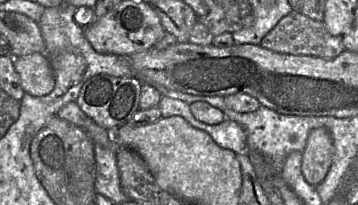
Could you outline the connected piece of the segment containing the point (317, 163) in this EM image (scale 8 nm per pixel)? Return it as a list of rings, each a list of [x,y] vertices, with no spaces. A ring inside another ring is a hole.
[[[324,127],[311,130],[302,153],[301,171],[304,179],[316,187],[326,177],[334,157],[334,145]]]

